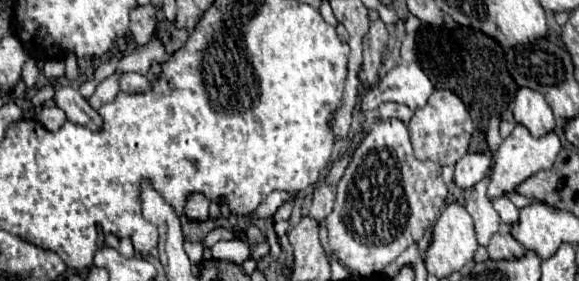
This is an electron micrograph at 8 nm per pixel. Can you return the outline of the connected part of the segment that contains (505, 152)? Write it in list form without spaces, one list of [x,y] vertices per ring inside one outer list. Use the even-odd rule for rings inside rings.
[[[516,125],[514,131],[510,133],[510,137],[506,137],[498,149],[496,167],[494,167],[490,185],[488,185],[488,197],[494,199],[494,197],[500,197],[504,193],[510,193],[516,189],[516,185],[520,185],[522,181],[526,181],[534,173],[538,173],[542,169],[550,169],[560,147],[562,147],[560,137],[554,131],[550,131],[542,137],[532,137],[524,125]]]

